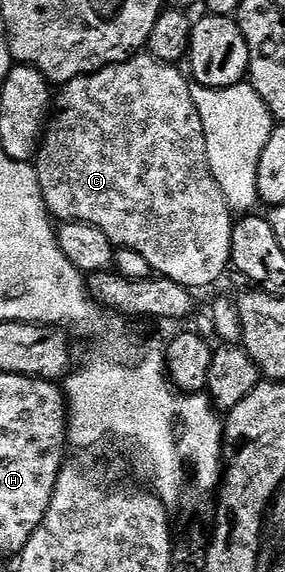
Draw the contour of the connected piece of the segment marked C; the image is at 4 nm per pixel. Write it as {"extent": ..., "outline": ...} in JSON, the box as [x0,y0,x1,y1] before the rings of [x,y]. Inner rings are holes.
{"extent":[35,53,235,289],"outline":[[[138,53],[132,59],[122,63],[112,63],[110,67],[104,67],[98,71],[92,71],[89,75],[80,75],[78,79],[64,84],[61,91],[56,92],[51,103],[51,114],[47,120],[45,133],[41,146],[37,148],[35,166],[37,168],[37,180],[41,186],[41,195],[45,198],[45,206],[48,207],[50,216],[61,221],[74,223],[88,223],[91,227],[103,229],[114,248],[126,247],[143,257],[147,265],[160,278],[170,279],[179,285],[190,289],[197,287],[209,287],[221,274],[230,270],[229,254],[231,253],[231,233],[235,222],[231,214],[229,203],[223,197],[223,189],[215,181],[215,177],[209,168],[207,161],[207,145],[203,133],[203,121],[195,109],[195,101],[189,92],[191,83],[177,72],[178,68],[172,63],[160,63],[158,59],[152,59],[148,53]]]}

